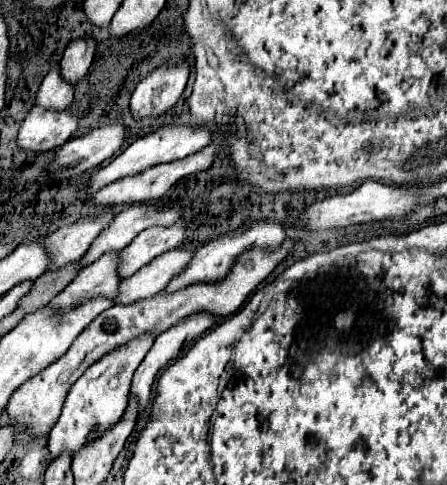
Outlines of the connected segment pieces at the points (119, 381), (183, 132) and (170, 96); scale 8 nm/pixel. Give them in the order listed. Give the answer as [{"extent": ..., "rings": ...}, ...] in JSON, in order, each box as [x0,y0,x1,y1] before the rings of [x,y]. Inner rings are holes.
[{"extent":[47,335,153,459],"rings":[[[145,335],[141,339],[131,341],[129,345],[123,345],[111,351],[103,359],[99,359],[95,365],[91,365],[85,371],[85,375],[71,387],[65,399],[61,417],[49,433],[47,449],[51,453],[51,459],[57,459],[63,451],[73,457],[79,449],[83,449],[93,439],[99,439],[105,431],[109,431],[121,419],[127,407],[127,393],[129,393],[133,373],[143,361],[143,357],[147,355],[147,351],[151,349],[151,343],[153,343],[153,337]]]},{"extent":[85,127,213,195],"rings":[[[163,127],[147,137],[141,137],[141,139],[135,139],[123,153],[119,153],[115,159],[111,159],[105,167],[97,169],[87,185],[85,185],[85,193],[87,195],[93,195],[97,193],[101,187],[113,183],[113,181],[119,181],[123,177],[129,177],[129,175],[137,175],[137,173],[143,173],[145,169],[149,167],[155,167],[155,165],[161,165],[161,163],[171,163],[171,161],[179,161],[179,159],[185,159],[187,155],[193,155],[197,151],[201,151],[203,147],[209,145],[213,133],[209,131],[197,131],[197,127]]]},{"extent":[129,63,189,121],"rings":[[[185,63],[153,71],[137,85],[131,97],[129,109],[133,119],[137,121],[155,119],[167,113],[179,101],[187,79],[189,79],[189,67]]]}]

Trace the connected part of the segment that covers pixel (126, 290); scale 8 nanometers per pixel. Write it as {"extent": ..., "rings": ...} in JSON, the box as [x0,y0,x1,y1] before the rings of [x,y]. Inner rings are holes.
{"extent":[113,249,193,305],"rings":[[[171,249],[159,255],[153,259],[153,263],[141,267],[141,271],[137,271],[133,277],[119,283],[119,295],[113,299],[115,305],[129,305],[157,295],[161,289],[165,289],[165,283],[169,283],[169,279],[189,263],[193,253],[193,249]]]}

